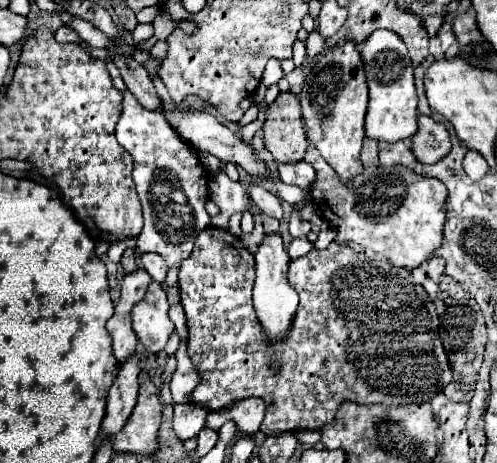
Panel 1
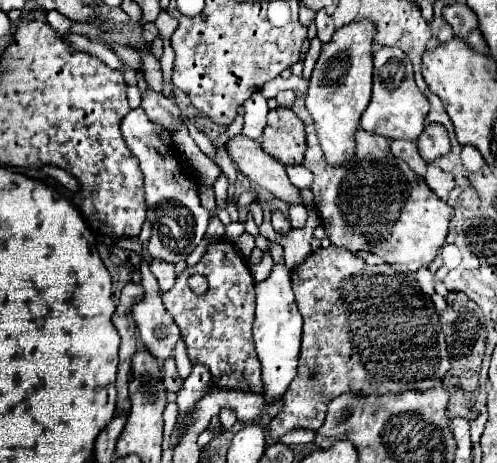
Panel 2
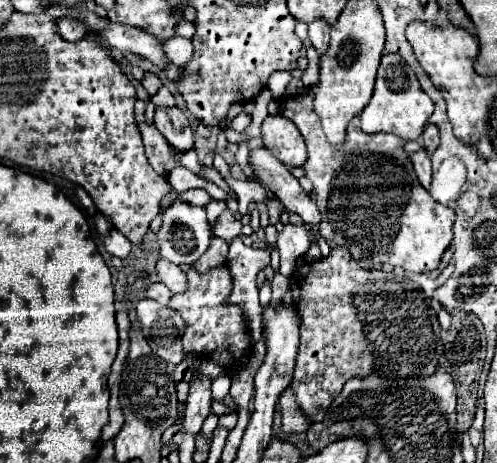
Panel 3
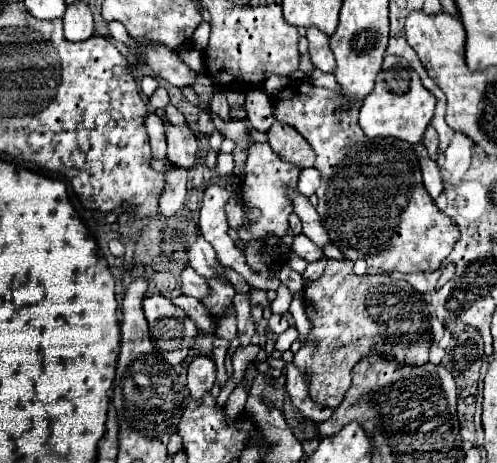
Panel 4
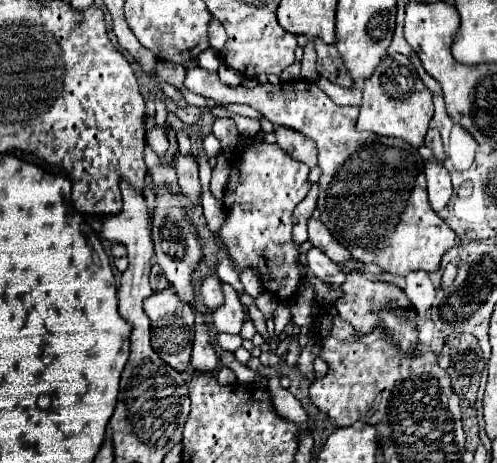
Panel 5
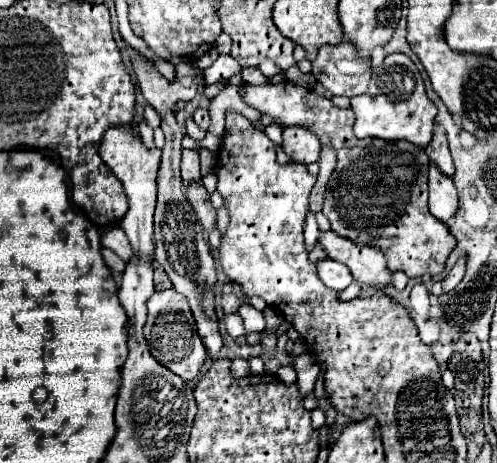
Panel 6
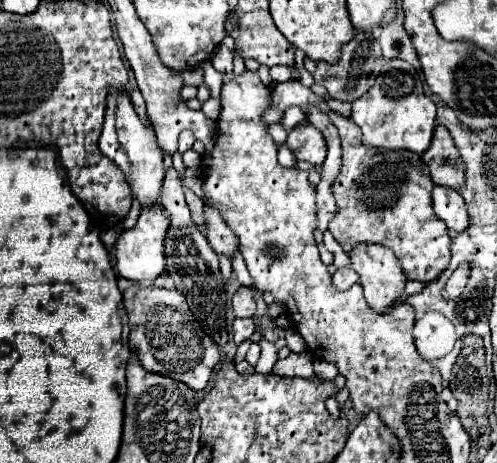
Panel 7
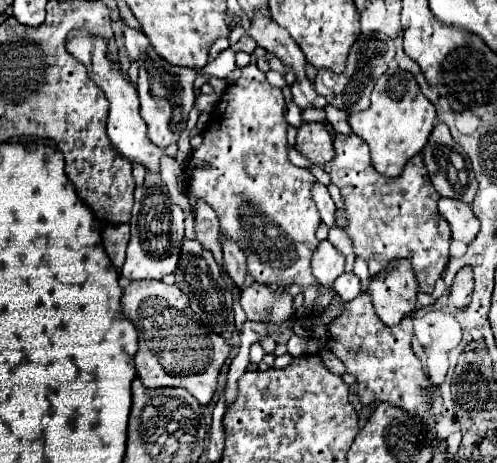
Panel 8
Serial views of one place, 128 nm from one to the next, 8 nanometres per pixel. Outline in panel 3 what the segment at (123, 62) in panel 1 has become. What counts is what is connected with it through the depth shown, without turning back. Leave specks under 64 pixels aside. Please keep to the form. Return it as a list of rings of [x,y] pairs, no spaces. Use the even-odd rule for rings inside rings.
[[[156,108],[154,124],[160,134],[178,152],[188,152],[194,148],[194,136],[186,114],[180,108]]]

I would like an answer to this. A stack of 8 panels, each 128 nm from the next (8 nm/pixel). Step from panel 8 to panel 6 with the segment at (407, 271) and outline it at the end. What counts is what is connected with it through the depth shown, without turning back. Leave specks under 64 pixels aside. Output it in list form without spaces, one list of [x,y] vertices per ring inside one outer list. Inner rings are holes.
[[[334,232],[320,234],[320,242],[332,260],[350,268],[358,284],[374,286],[378,290],[384,290],[388,284],[392,284],[392,272],[388,270],[384,252],[380,252],[380,248],[370,244],[356,244],[348,238],[336,236]]]

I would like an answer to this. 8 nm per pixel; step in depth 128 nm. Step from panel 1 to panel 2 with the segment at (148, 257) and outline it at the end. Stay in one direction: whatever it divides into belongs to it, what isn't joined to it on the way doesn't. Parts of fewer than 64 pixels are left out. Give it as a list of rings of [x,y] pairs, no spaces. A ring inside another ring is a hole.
[[[152,260],[150,270],[156,276],[162,292],[166,292],[166,290],[170,290],[174,286],[174,282],[176,282],[176,270],[174,270],[172,264],[162,262],[162,260]]]

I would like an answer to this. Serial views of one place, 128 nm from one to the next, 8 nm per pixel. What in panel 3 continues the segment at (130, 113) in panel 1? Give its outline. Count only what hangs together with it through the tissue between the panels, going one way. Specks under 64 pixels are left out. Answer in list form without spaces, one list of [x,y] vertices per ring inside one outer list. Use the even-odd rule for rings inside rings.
[[[174,200],[170,208],[164,210],[164,224],[158,230],[158,252],[162,258],[170,260],[172,264],[188,264],[192,266],[210,246],[210,226],[206,218],[206,210],[184,204],[180,200]]]

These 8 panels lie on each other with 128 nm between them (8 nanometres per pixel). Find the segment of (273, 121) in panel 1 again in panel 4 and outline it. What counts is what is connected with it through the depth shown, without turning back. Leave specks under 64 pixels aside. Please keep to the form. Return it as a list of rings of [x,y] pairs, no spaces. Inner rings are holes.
[[[276,120],[266,134],[268,134],[268,144],[282,160],[298,164],[300,168],[314,166],[316,156],[312,152],[312,146],[292,126]]]

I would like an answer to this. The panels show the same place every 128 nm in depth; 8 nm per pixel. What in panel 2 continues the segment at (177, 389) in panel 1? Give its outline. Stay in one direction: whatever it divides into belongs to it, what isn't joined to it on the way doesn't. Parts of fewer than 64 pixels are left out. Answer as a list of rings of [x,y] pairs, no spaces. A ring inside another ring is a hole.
[[[196,364],[190,372],[190,376],[184,380],[182,390],[178,392],[178,412],[180,416],[188,412],[188,408],[192,408],[192,404],[196,400],[200,400],[200,396],[206,396],[212,388],[212,374],[208,370],[208,366],[204,364]]]

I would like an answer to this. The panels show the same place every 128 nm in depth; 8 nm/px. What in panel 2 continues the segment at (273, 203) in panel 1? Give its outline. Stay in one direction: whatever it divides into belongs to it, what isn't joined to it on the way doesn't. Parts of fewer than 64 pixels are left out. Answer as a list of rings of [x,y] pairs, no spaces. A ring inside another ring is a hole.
[[[274,210],[274,212],[272,212],[272,226],[274,226],[274,230],[276,230],[280,236],[284,236],[284,234],[288,234],[288,232],[292,230],[288,218],[286,218],[280,210]]]

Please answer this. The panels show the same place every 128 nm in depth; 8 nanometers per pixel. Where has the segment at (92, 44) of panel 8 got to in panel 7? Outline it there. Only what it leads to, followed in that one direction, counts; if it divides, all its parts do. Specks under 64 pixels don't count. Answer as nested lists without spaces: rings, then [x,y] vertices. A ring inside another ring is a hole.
[[[110,88],[106,102],[108,102],[106,120],[104,120],[104,130],[100,136],[100,150],[104,156],[108,156],[112,162],[116,162],[118,168],[126,174],[126,180],[128,180],[132,192],[138,196],[140,204],[152,204],[152,202],[156,202],[160,188],[162,188],[162,180],[164,180],[164,166],[162,166],[164,154],[156,142],[156,136],[148,128],[148,124],[138,118],[126,90]]]

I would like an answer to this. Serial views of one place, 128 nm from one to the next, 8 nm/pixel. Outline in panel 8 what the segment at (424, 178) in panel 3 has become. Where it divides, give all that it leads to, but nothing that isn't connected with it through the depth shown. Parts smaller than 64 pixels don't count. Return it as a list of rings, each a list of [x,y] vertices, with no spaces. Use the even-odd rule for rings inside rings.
[[[440,198],[438,210],[448,220],[454,240],[470,244],[476,238],[476,234],[480,230],[480,220],[476,220],[476,216],[468,204],[464,204],[460,200]]]

